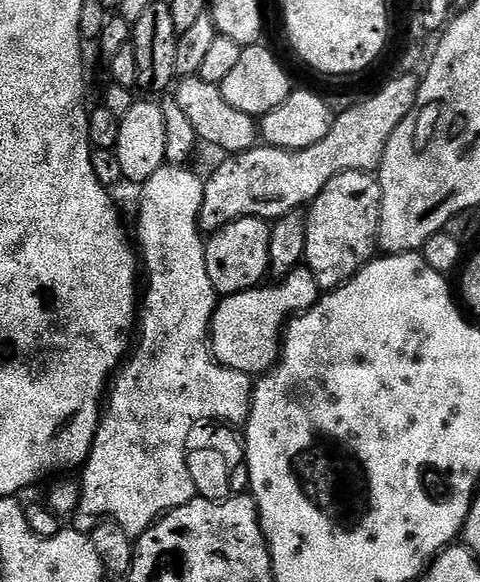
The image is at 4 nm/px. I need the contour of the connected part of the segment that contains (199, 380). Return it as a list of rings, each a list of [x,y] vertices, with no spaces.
[[[166,161],[139,188],[140,216],[136,219],[136,231],[134,227],[134,239],[138,244],[139,258],[142,260],[142,298],[138,303],[138,334],[135,336],[134,346],[131,348],[130,354],[125,358],[122,366],[111,380],[110,394],[107,396],[106,406],[102,411],[100,428],[96,431],[94,445],[90,449],[88,460],[82,468],[84,476],[79,476],[78,479],[80,500],[74,516],[74,522],[76,522],[74,527],[78,531],[90,533],[99,523],[111,521],[122,525],[122,529],[126,529],[126,533],[133,537],[146,533],[146,529],[153,527],[166,513],[170,513],[174,509],[186,505],[191,499],[197,498],[198,494],[194,480],[190,477],[190,469],[187,468],[188,452],[190,450],[188,438],[191,437],[192,430],[195,432],[197,428],[209,421],[219,421],[221,424],[227,425],[244,425],[247,424],[248,415],[252,412],[253,376],[246,374],[244,371],[239,371],[235,365],[223,367],[212,356],[212,351],[208,348],[208,330],[211,329],[212,318],[216,315],[218,296],[214,285],[210,281],[210,273],[206,273],[206,253],[204,252],[206,239],[200,229],[205,180],[203,178],[199,179],[191,169],[192,167],[188,165],[180,166]]]

